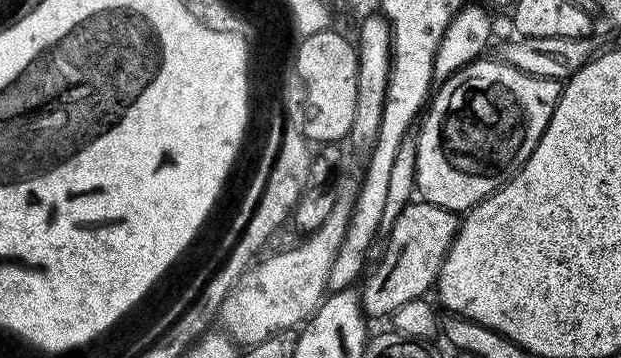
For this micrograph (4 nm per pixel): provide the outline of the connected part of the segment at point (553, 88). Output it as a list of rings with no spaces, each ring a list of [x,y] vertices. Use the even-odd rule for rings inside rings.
[[[480,57],[465,64],[454,75],[438,84],[418,124],[419,137],[414,140],[415,185],[418,194],[423,194],[420,196],[426,202],[456,213],[470,211],[475,204],[499,190],[526,163],[537,141],[541,141],[561,94],[561,83],[558,79],[530,75],[510,67],[498,58],[487,58]]]

